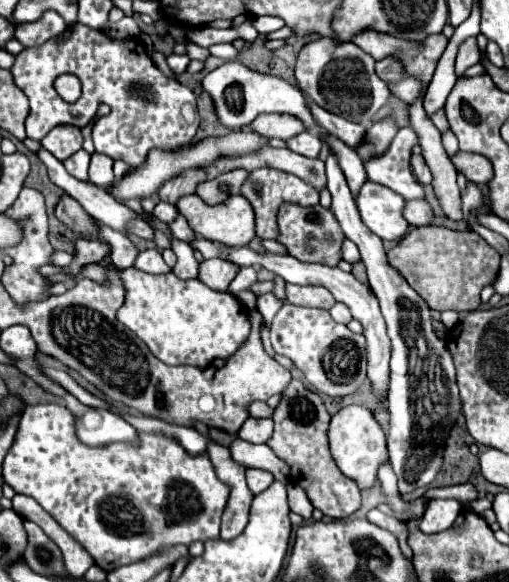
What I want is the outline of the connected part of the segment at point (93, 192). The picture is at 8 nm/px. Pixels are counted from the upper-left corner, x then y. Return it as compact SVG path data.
M41 148L37 152L41 162L49 170L49 178L53 184L63 188L69 196L73 196L95 220L103 222L105 226L111 226L113 230L127 235L126 227L129 221L138 218L136 212L123 204L115 202L101 186L95 186L93 182L77 180L73 178L61 160L57 160L51 152Z

